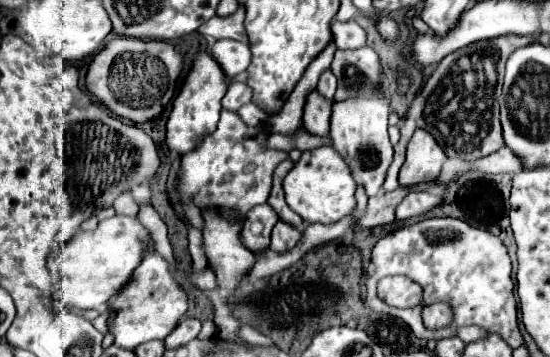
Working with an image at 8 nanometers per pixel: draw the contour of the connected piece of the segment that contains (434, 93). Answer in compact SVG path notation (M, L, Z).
M504 35L500 39L490 39L484 43L472 43L454 55L448 55L438 63L434 73L426 79L422 91L416 95L408 107L406 117L400 125L400 141L394 145L394 161L388 167L382 189L392 191L398 183L398 171L404 163L406 145L414 133L414 127L426 129L438 141L448 157L456 159L480 159L498 149L502 149L504 137L498 119L498 95L502 87L502 71L510 53L524 47L524 37Z

